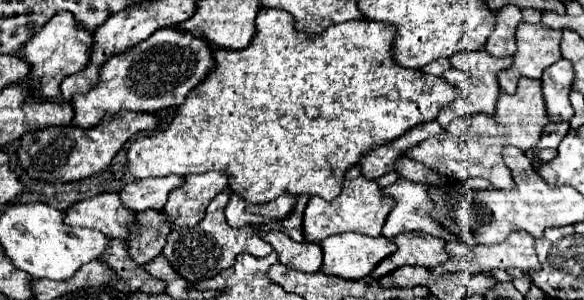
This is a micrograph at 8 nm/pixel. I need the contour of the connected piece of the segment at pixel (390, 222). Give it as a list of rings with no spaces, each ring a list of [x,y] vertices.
[[[398,179],[396,183],[382,189],[384,195],[394,199],[394,207],[388,213],[386,225],[382,229],[382,235],[392,239],[406,231],[424,231],[436,237],[442,237],[446,241],[454,241],[458,237],[448,235],[432,217],[432,201],[428,199],[428,187],[414,183],[410,179]]]

